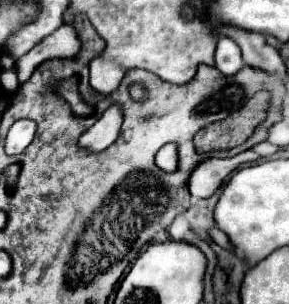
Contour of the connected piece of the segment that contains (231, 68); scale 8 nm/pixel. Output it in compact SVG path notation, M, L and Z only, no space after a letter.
M220 36L218 48L216 48L216 68L222 74L230 76L230 74L236 74L242 66L244 66L244 62L242 62L242 54L238 50L238 44L232 38Z

